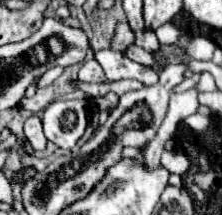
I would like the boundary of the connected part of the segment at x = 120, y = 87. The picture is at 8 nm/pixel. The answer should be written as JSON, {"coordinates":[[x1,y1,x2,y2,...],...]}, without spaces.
{"coordinates":[[119,80,119,82,111,82,109,84,109,90,117,92,119,96,123,96,129,90,137,90,137,88,143,88,143,84,137,82,137,80]]}

